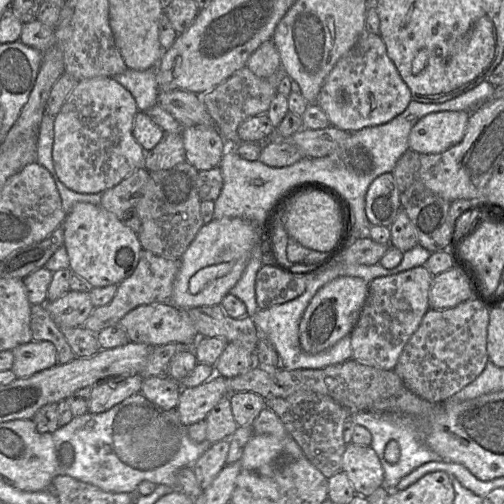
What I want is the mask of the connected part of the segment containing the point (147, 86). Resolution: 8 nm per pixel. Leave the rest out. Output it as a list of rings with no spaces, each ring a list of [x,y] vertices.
[[[127,68],[125,72],[115,75],[112,78],[119,82],[123,87],[125,87],[136,101],[136,105],[139,111],[146,111],[154,105],[158,104],[159,89],[157,86],[157,69],[156,78],[152,77],[140,77],[139,72],[133,69]]]

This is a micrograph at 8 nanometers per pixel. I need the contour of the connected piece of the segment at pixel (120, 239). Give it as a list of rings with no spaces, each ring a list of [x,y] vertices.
[[[88,202],[76,203],[62,223],[64,230],[64,245],[69,257],[69,269],[75,275],[83,278],[92,288],[119,285],[129,277],[137,267],[142,246],[138,235],[120,222],[117,216],[104,210],[100,205]]]

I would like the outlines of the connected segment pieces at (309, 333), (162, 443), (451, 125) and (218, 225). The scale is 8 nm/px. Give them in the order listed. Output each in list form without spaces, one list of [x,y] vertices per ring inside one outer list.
[[[341,276],[321,287],[308,304],[299,324],[301,349],[309,354],[322,352],[355,327],[368,296],[369,282],[360,277]]]
[[[141,392],[131,395],[123,400],[121,403],[113,406],[111,409],[98,413],[86,413],[74,417],[65,426],[59,427],[52,433],[52,438],[55,444],[56,455],[59,463],[58,475],[67,475],[80,480],[85,483],[92,484],[103,491],[111,493],[130,493],[137,494],[138,485],[143,481],[150,481],[156,485],[167,485],[172,488],[177,488],[178,484],[178,471],[183,467],[188,467],[193,470],[193,467],[201,455],[212,445],[207,440],[202,442],[194,442],[190,439],[188,434],[188,427],[181,423],[176,410],[164,410],[149,401]]]
[[[443,111],[424,116],[411,129],[409,148],[419,154],[445,152],[463,140],[469,117],[468,111]]]
[[[224,217],[204,224],[180,258],[170,303],[180,309],[220,305],[241,278],[258,243],[260,227],[246,219]]]

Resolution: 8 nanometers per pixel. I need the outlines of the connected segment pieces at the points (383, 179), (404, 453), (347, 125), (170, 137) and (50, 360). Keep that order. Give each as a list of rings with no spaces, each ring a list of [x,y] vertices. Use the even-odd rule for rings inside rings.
[[[393,174],[378,176],[370,184],[365,198],[365,211],[370,223],[390,227],[400,208],[399,191]]]
[[[351,412],[349,418],[354,424],[367,428],[371,433],[370,447],[379,457],[384,471],[383,486],[388,490],[394,490],[403,477],[420,465],[432,461],[442,461],[441,457],[426,444],[425,427],[419,418],[399,413],[382,412]],[[391,440],[396,441],[399,446],[399,459],[396,463],[389,463],[384,458],[385,447]]]
[[[365,31],[327,75],[316,104],[326,113],[331,126],[353,132],[389,122],[411,101],[410,89],[388,57],[381,36]]]
[[[166,133],[152,150],[145,153],[144,168],[149,172],[167,170],[184,161],[182,133]]]
[[[31,341],[11,350],[14,355],[12,372],[16,378],[30,377],[57,364],[57,350],[48,341]]]

